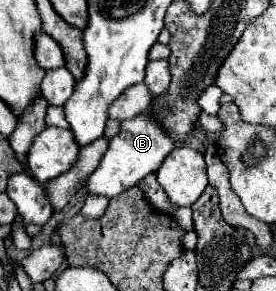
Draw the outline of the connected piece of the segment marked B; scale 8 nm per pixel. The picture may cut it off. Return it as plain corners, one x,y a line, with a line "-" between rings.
149,110
132,119
123,120
120,124
120,132
110,140
108,150
104,152
98,168
88,178
88,192
104,194
108,198
118,196
120,192
138,184
138,180
142,180
150,172
156,172
160,168
162,160
174,148
176,148
176,142
152,118

